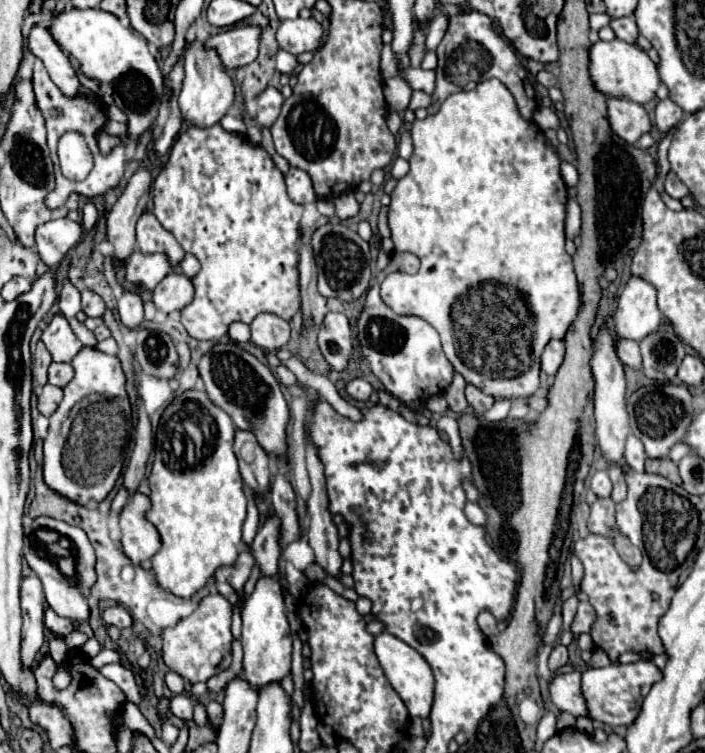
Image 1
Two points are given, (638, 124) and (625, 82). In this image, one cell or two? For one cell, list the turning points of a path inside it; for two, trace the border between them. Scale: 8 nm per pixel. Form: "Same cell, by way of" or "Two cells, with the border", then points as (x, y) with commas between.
Two cells, with the border (606, 97), (627, 99), (631, 100), (632, 103), (647, 106)

